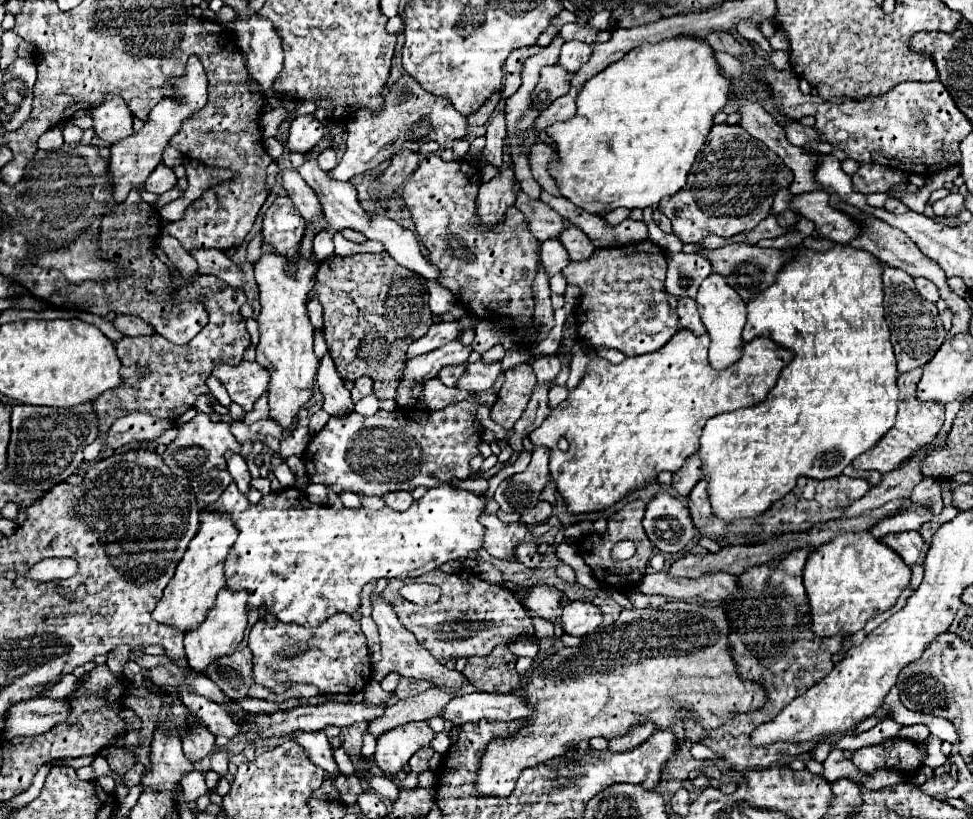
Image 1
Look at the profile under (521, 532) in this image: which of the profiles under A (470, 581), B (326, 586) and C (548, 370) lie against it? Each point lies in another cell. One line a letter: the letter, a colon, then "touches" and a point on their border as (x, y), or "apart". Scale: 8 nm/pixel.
A: apart
B: touches (484, 528)
C: apart

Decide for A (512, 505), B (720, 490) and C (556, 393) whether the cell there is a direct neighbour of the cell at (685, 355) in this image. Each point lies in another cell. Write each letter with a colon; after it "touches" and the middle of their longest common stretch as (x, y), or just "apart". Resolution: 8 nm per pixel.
A: touches (549, 455)
B: touches (766, 394)
C: touches (560, 402)

